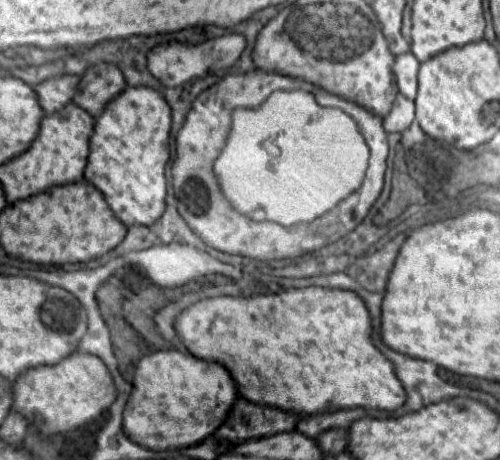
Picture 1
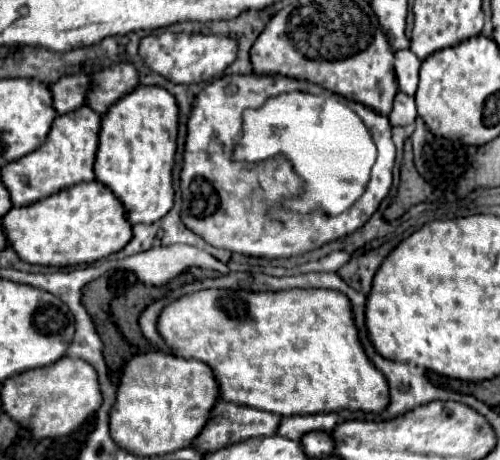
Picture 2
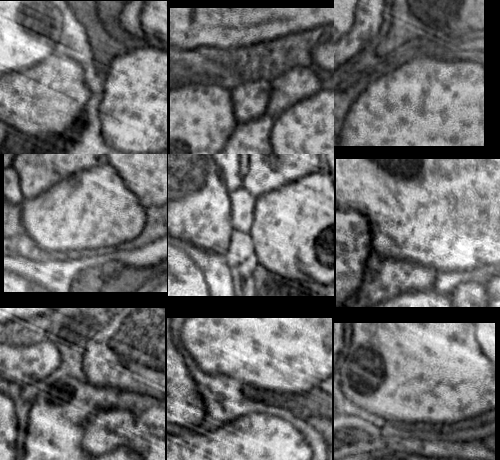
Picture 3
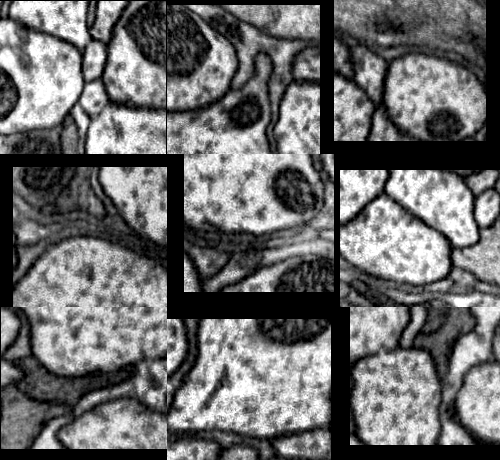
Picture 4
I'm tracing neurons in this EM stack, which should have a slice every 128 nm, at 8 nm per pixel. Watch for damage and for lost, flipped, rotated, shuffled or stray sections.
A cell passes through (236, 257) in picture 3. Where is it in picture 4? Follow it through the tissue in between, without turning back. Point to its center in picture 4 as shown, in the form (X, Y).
(93, 99)

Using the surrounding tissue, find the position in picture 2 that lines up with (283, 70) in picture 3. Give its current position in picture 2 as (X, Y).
(114, 63)

